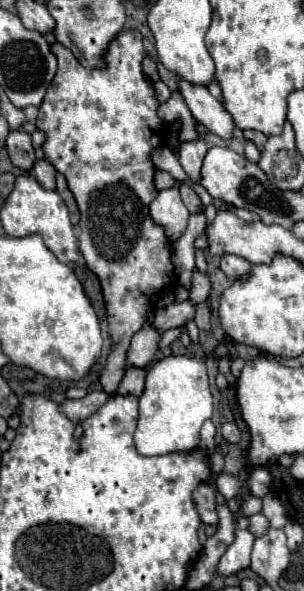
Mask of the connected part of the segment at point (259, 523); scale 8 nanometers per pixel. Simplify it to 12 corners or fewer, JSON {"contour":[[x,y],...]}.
{"contour":[[262,513],[250,517],[250,531],[256,537],[268,531],[268,519]]}

